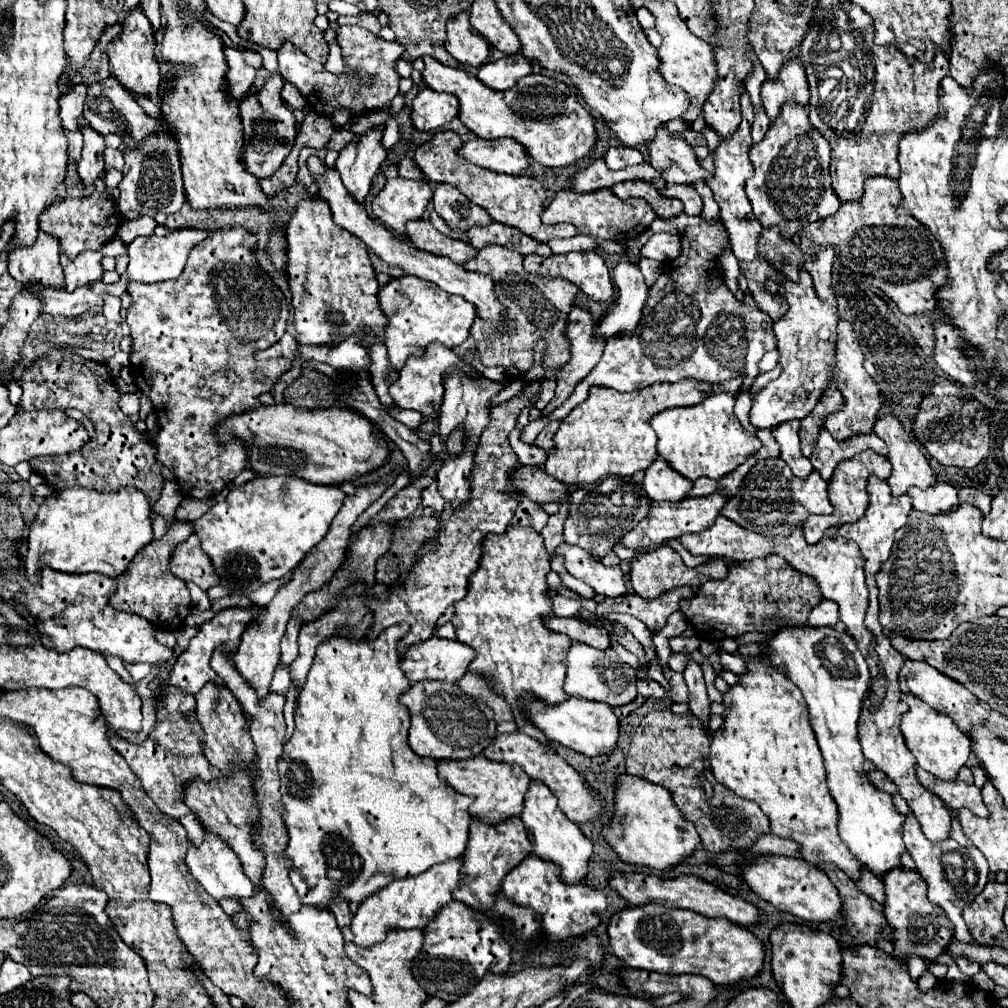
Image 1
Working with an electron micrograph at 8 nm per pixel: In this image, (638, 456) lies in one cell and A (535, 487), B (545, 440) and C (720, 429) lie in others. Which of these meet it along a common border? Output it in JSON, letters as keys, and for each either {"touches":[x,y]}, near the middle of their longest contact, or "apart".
{"A":{"touches":[552,476]},"B":{"touches":[552,438]},"C":{"touches":[669,408]}}

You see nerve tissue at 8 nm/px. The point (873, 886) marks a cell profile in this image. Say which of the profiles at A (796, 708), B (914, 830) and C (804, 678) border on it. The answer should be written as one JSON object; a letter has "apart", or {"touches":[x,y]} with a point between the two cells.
{"A":{"touches":[859,873]},"B":"apart","C":{"touches":[870,871]}}

